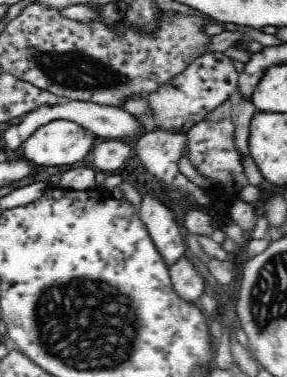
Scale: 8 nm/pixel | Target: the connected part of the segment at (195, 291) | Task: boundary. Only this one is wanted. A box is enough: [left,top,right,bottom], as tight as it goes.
[170,255,205,302]

